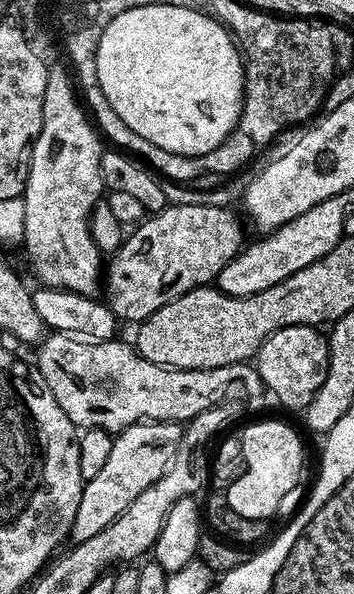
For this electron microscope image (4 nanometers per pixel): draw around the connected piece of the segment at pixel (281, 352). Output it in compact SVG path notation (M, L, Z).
M291 326L274 332L256 354L254 365L265 391L269 390L288 410L303 411L314 400L328 367L328 340L315 326Z

